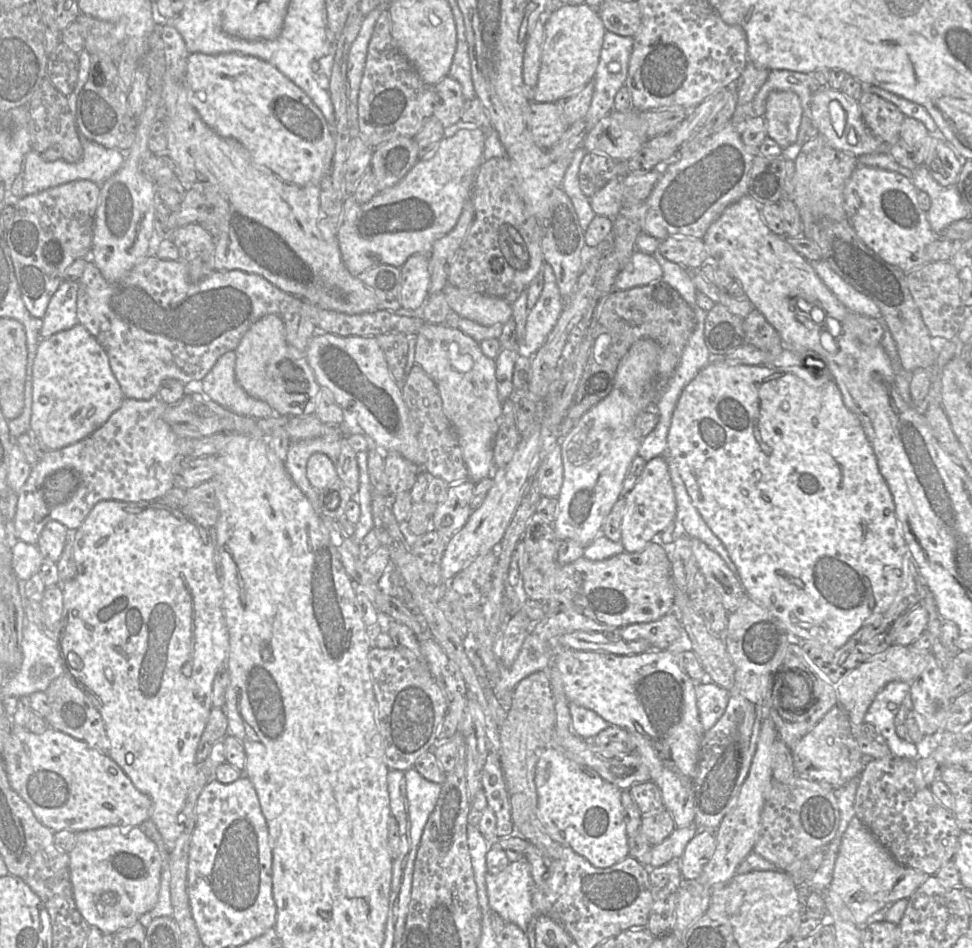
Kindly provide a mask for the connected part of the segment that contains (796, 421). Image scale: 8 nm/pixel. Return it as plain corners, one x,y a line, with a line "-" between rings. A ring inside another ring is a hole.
711,360
678,399
668,431
666,455
675,462
693,505
725,546
747,595
779,620
792,640
817,640
840,648
869,618
881,616
889,609
899,590
903,558
909,550
876,457
858,419
844,405
831,374
819,375
815,369
800,366
765,367

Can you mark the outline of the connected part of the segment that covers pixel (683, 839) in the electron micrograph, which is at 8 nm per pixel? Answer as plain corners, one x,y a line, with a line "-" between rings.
696,824
675,828
660,844
652,846
650,868
662,866
672,859
680,859
687,843
699,831

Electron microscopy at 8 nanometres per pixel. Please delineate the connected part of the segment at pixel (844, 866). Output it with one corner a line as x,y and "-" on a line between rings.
853,817
845,830
829,889
835,892
859,927
868,918
900,899
908,899
929,875
898,863
871,831

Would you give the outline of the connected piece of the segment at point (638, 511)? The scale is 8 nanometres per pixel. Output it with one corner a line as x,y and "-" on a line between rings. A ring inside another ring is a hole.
663,456
646,462
645,468
634,488
625,497
625,509
621,523
621,540
624,551
642,551
676,517
676,498
667,462

